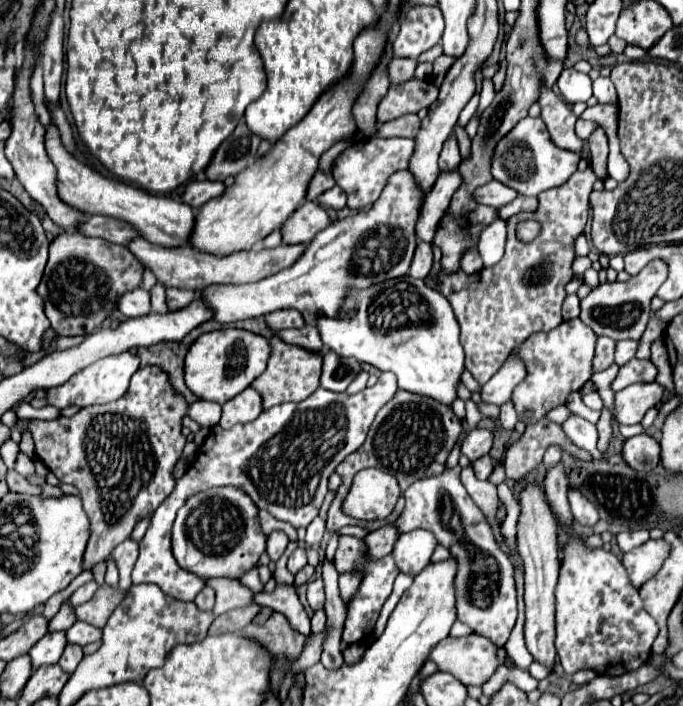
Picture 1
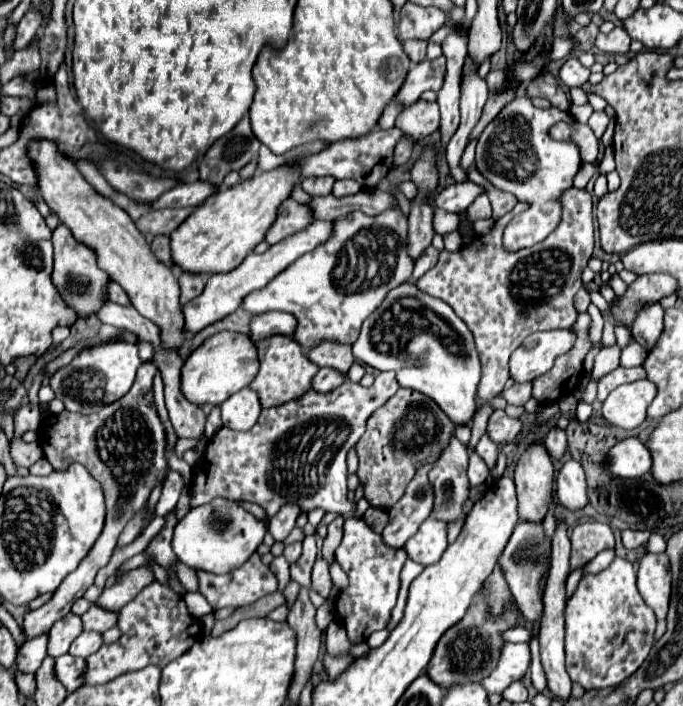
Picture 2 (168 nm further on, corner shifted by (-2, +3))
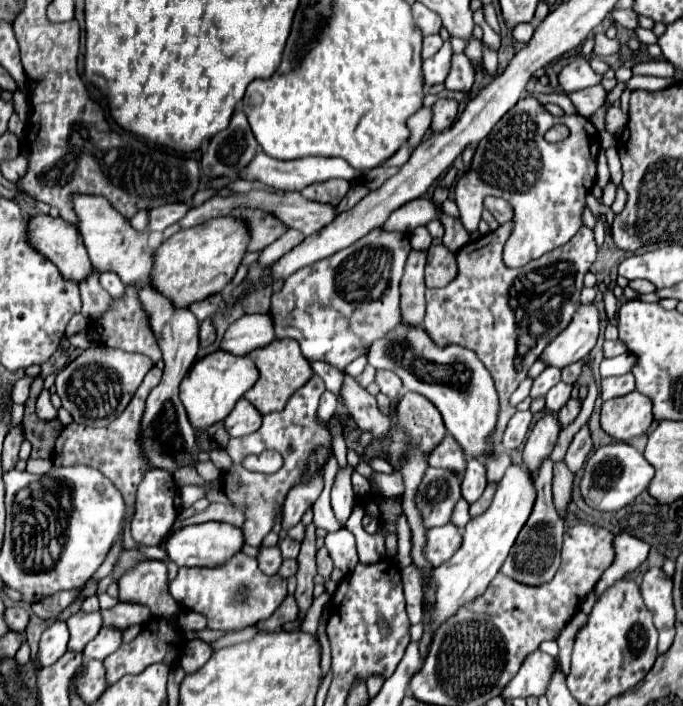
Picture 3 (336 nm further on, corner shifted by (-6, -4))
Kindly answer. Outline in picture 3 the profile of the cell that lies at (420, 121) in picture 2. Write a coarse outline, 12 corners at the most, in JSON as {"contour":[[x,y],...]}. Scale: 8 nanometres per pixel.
{"contour":[[439,98],[433,104],[431,132],[443,132],[457,116],[457,102]]}

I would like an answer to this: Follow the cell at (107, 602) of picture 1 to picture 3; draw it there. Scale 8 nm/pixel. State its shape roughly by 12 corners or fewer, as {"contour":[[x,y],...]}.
{"contour":[[145,560],[119,580],[119,602],[175,618],[167,564]]}

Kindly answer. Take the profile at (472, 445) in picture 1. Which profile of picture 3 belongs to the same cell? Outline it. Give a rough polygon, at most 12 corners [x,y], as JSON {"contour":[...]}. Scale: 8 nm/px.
{"contour":[[517,412],[503,434],[503,448],[515,450],[525,442],[533,414]]}

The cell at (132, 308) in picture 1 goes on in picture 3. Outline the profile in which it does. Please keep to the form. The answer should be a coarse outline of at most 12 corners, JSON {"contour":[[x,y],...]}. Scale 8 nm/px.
{"contour":[[105,272],[99,276],[101,286],[113,296],[125,294],[117,274]]}

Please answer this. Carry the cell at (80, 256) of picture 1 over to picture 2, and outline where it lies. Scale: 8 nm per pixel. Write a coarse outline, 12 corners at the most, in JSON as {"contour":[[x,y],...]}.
{"contour":[[65,225],[53,229],[55,287],[79,317],[107,299],[107,273]]}

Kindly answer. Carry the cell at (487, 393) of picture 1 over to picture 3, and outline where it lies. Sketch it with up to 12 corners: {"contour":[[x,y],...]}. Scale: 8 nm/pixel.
{"contour":[[579,306],[571,324],[539,354],[563,370],[589,356],[599,310]]}

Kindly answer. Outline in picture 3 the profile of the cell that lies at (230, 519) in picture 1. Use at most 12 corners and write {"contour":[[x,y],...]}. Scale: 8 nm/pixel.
{"contour":[[227,522],[185,526],[165,542],[177,566],[221,566],[245,546]]}

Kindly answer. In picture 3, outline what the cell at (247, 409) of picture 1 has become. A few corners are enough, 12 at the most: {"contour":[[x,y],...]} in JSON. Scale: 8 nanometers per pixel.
{"contour":[[241,398],[223,420],[229,436],[247,436],[261,426],[261,414]]}

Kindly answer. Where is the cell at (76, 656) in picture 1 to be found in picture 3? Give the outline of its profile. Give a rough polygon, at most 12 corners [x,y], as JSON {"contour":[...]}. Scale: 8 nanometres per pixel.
{"contour":[[101,628],[83,648],[85,660],[105,660],[121,646],[121,632]]}

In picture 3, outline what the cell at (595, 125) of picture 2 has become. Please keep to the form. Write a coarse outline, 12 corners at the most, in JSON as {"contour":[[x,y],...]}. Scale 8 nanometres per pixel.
{"contour":[[611,106],[605,118],[605,128],[615,134],[625,124],[625,114]]}

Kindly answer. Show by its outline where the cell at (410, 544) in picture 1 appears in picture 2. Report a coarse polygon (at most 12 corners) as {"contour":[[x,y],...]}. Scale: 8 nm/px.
{"contour":[[429,517],[405,543],[411,559],[435,563],[447,549],[447,523]]}

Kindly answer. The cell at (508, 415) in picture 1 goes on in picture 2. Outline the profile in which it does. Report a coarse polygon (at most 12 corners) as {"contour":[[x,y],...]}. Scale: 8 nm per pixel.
{"contour":[[531,381],[515,383],[503,391],[509,405],[525,405],[531,399]]}

